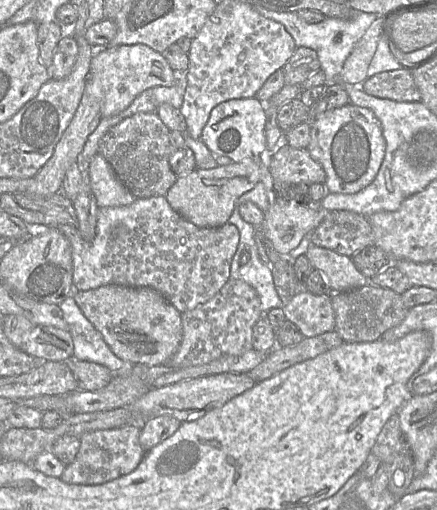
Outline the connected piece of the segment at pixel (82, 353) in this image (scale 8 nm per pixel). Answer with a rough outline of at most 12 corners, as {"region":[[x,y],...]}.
{"region":[[72,296],[59,307],[73,357],[112,372],[130,364],[112,352]]}

